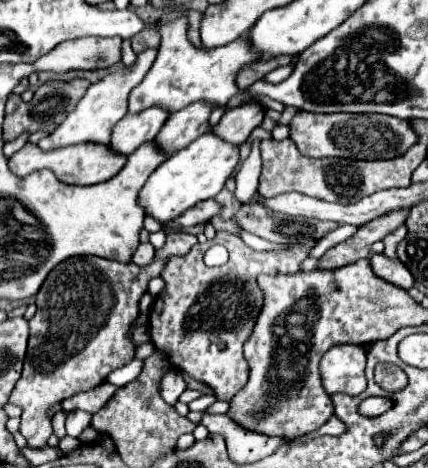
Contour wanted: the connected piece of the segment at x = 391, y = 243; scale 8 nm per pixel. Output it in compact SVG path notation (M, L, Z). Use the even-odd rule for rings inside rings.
M400 226L398 230L394 230L392 234L388 234L388 236L382 240L382 242L384 242L384 246L386 246L384 254L386 254L388 258L392 258L392 260L396 260L396 258L398 258L396 248L398 248L398 244L404 240L404 236L406 236L406 226Z

